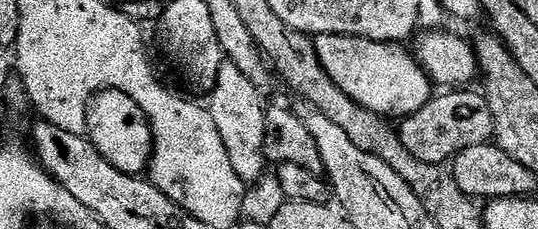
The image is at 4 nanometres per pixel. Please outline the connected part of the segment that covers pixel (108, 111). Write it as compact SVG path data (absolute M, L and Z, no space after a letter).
M102 89L93 99L91 107L91 135L88 140L119 172L141 175L150 168L154 141L152 127L139 103L122 89Z

